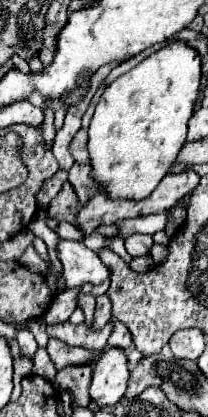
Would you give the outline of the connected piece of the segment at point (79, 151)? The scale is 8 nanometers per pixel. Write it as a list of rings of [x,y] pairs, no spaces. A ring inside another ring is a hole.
[[[79,130],[77,136],[75,136],[73,142],[71,142],[71,154],[73,154],[75,162],[89,164],[89,152],[87,152],[85,144],[87,144],[87,132],[85,132],[85,130]]]

